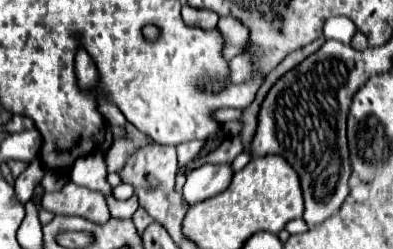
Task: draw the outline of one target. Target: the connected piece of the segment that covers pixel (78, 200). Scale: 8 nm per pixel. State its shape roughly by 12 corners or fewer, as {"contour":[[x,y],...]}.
{"contour":[[69,177],[59,191],[43,195],[41,209],[81,215],[95,223],[111,218],[101,193]]}

